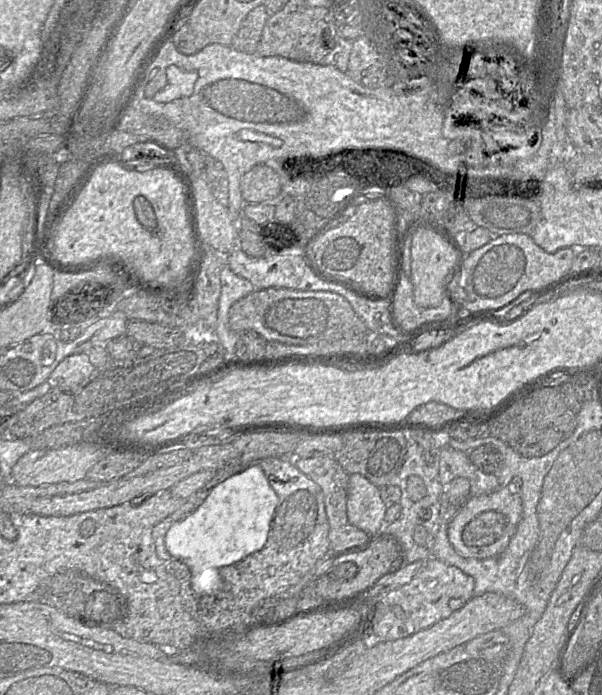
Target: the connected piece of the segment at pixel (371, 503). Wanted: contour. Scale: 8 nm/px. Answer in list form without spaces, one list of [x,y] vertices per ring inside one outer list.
[[[361,474],[349,475],[347,517],[350,524],[367,534],[379,533],[385,526],[387,508],[379,487]]]

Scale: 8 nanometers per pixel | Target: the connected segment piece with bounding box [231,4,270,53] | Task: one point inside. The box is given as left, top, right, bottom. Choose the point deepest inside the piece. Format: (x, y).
(246, 40)

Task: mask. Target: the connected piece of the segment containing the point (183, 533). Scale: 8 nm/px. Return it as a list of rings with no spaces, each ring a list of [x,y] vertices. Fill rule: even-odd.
[[[258,465],[249,467],[219,483],[193,513],[175,522],[166,534],[165,546],[170,555],[186,563],[194,575],[200,575],[214,584],[215,577],[220,579],[219,568],[235,564],[264,547],[277,504],[278,496],[264,471]]]

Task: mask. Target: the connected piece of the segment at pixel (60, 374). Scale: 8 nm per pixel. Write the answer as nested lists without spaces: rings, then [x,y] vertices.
[[[87,353],[69,355],[56,366],[47,382],[51,388],[70,390],[85,382],[93,370]]]

